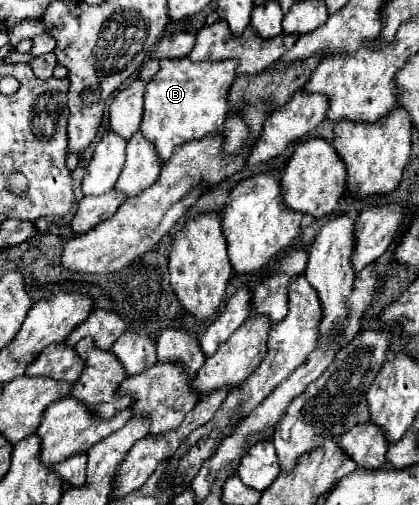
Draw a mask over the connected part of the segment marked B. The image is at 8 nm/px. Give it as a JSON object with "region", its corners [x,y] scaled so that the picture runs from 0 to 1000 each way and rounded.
{"region":[[[449,113],[387,117],[382,141],[348,168],[344,236],[334,259],[358,275],[387,319],[401,319],[415,291],[482,275],[496,263],[520,263],[535,251],[544,224],[544,184],[563,156],[568,121],[477,121],[458,125]]]}

